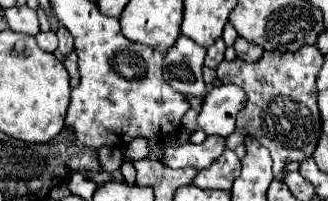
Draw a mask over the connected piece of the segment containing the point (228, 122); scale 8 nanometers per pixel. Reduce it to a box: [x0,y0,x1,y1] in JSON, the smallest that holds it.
[197,86,245,138]

